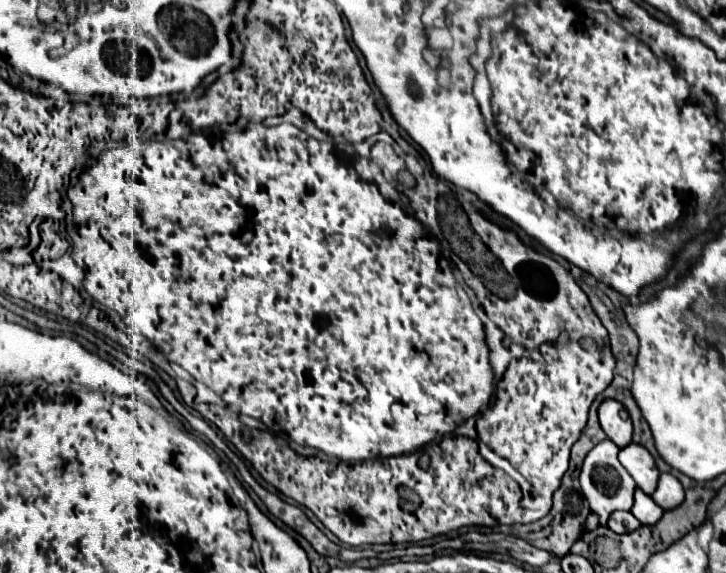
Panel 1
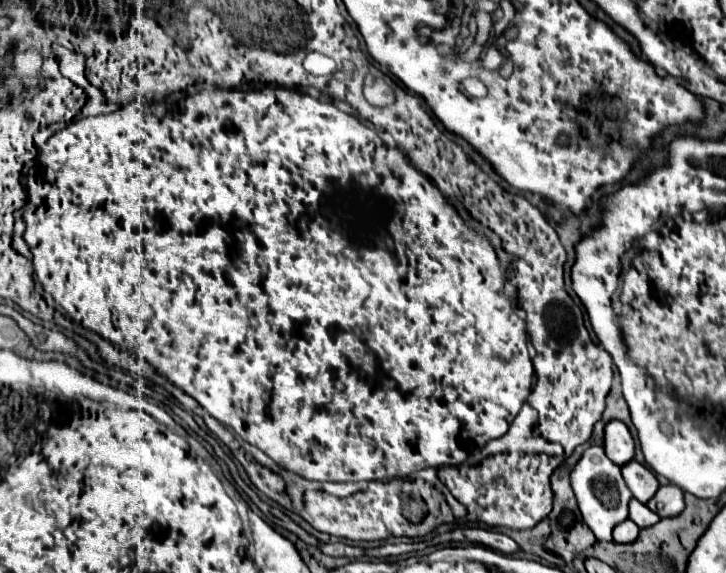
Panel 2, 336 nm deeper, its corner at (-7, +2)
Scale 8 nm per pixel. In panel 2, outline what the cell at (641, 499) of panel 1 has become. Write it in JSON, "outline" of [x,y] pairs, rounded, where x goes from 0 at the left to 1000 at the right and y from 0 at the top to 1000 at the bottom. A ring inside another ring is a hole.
{"outline":[[[869,873],[869,880],[866,880],[866,904],[880,918],[880,921],[894,921],[894,918],[899,918],[899,914],[905,914],[910,904],[902,897],[902,894],[897,894],[888,880],[883,880],[880,873]]]}

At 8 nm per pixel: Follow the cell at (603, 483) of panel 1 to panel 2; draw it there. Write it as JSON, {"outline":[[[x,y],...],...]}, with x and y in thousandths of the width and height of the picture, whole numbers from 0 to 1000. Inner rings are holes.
{"outline":[[[814,778],[806,785],[800,803],[789,817],[787,848],[792,855],[795,880],[806,914],[817,925],[822,942],[842,942],[842,925],[864,904],[864,894],[866,894],[864,880],[872,869],[869,855],[864,852],[855,831],[855,817],[833,796],[833,785],[828,778]]]}

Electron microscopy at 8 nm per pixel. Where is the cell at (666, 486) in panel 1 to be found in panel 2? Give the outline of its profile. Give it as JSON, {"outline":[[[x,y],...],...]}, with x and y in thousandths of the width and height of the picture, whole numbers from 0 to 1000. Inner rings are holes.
{"outline":[[[919,845],[910,848],[905,855],[905,862],[897,869],[897,876],[891,876],[891,883],[905,894],[910,904],[921,904],[921,901],[933,901],[941,894],[944,876],[941,876],[941,855],[935,848]]]}

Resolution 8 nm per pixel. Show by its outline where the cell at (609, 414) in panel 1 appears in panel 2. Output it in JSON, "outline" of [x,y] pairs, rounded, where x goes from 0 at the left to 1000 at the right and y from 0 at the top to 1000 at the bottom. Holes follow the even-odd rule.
{"outline":[[[842,733],[833,743],[833,792],[850,813],[858,813],[875,796],[875,768],[855,733]]]}

